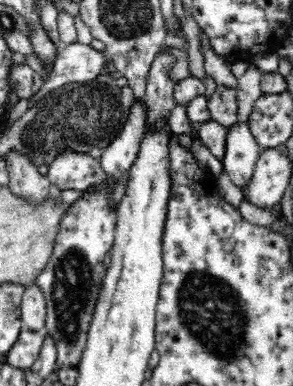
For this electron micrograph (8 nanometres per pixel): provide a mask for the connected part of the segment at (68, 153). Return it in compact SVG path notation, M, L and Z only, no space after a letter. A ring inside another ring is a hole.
M70 149L63 152L49 165L47 173L48 181L56 185L60 190L74 189L84 192L92 185L98 185L102 181L102 177L106 177L100 159L94 159L87 153L76 153Z

